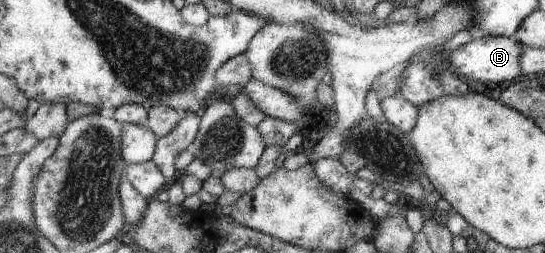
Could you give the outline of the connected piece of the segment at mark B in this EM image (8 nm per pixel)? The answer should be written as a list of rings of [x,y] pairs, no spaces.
[[[486,36],[475,39],[452,51],[450,63],[455,67],[459,76],[471,83],[475,81],[482,83],[506,83],[506,81],[514,81],[514,79],[524,75],[521,61],[524,50],[525,46],[514,36]]]

